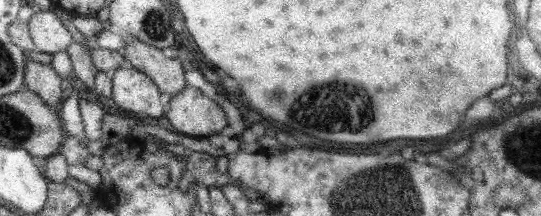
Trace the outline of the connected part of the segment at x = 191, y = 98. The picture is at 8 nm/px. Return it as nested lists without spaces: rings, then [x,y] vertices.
[[[188,85],[170,100],[167,118],[176,130],[194,138],[207,138],[229,126],[222,106]]]

